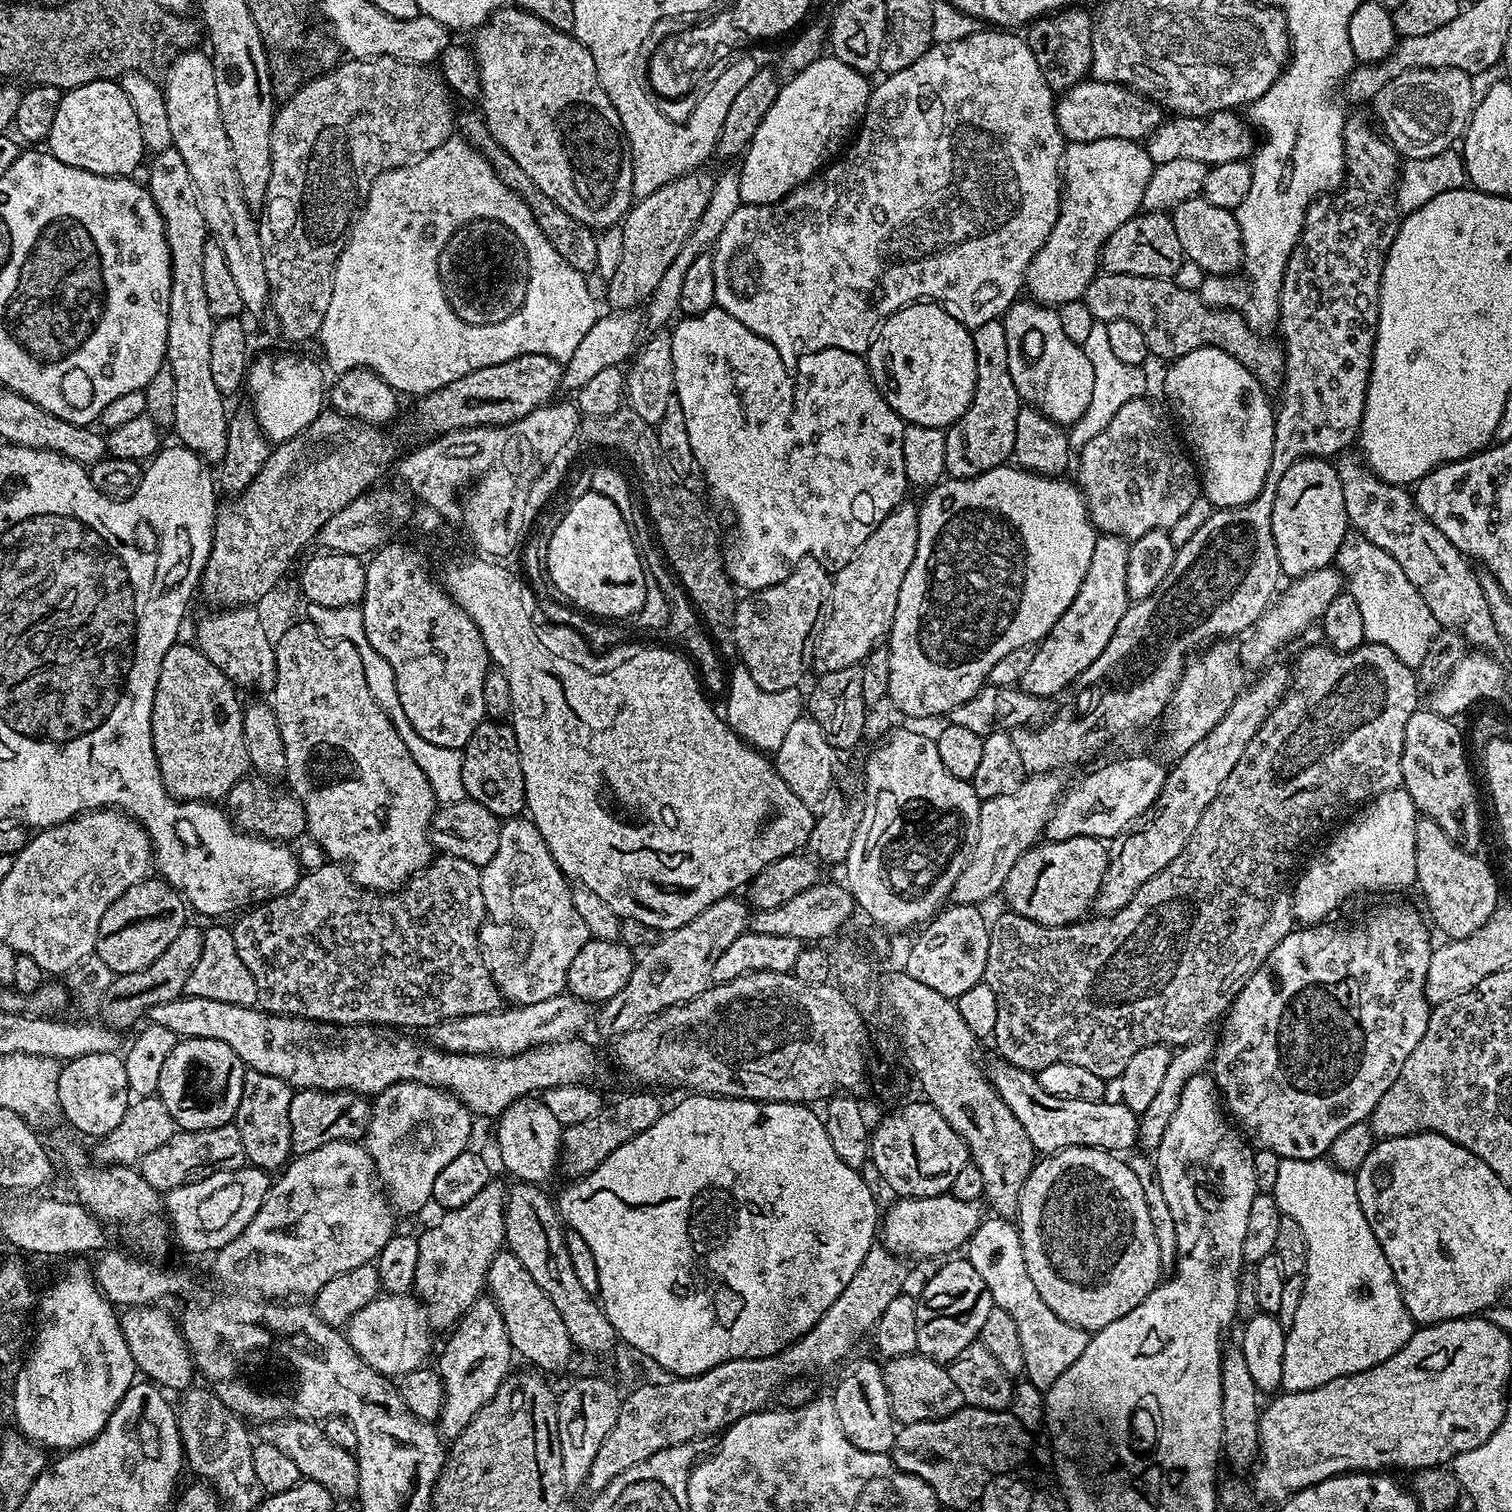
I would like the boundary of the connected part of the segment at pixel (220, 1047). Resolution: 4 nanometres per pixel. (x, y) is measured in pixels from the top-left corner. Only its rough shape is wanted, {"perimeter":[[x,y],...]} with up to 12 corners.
{"perimeter":[[180,1038],[157,1093],[177,1129],[235,1121],[242,1058]]}

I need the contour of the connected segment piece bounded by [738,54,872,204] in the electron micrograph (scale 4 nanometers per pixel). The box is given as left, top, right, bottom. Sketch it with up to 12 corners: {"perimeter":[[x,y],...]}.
{"perimeter":[[831,54],[791,77],[738,168],[777,204],[849,143],[865,73]]}

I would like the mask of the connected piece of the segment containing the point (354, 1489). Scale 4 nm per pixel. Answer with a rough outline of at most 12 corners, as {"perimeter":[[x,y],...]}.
{"perimeter":[[311,1420],[267,1421],[259,1439],[339,1499],[359,1495],[355,1455]]}

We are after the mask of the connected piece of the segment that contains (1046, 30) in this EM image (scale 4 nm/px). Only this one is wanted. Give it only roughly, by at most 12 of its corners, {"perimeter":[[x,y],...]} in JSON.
{"perimeter":[[1045,16],[1026,39],[1053,93],[1089,79],[1094,16]]}

